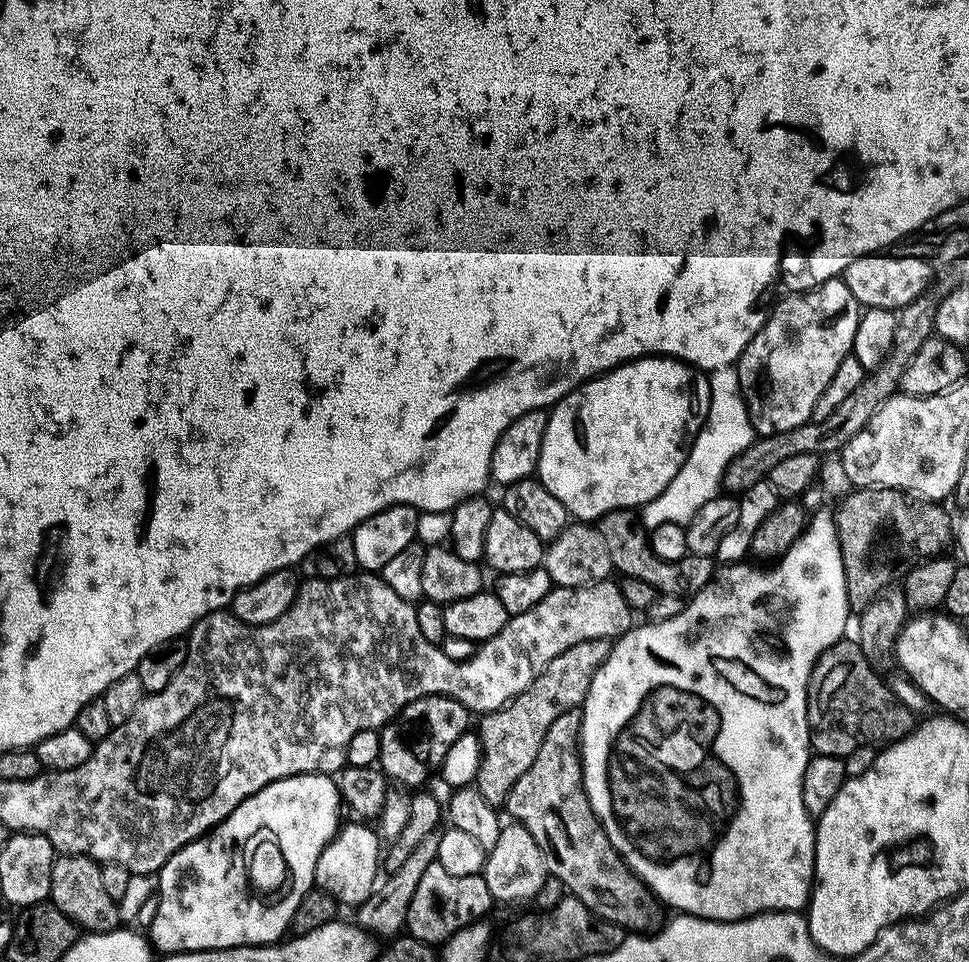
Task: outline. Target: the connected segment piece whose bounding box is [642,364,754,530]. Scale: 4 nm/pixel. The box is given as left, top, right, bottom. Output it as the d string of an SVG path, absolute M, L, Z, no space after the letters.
M727 364L721 368L711 369L708 376L708 385L710 386L710 410L706 414L704 424L700 427L698 435L696 435L696 441L688 450L688 457L684 459L678 474L674 474L674 478L666 486L666 490L657 500L652 500L650 503L643 505L642 523L645 529L651 530L654 526L662 526L662 522L674 522L675 524L687 526L694 518L694 514L698 514L698 510L702 506L706 506L706 502L713 500L721 491L720 479L723 478L728 463L738 458L738 450L747 453L751 449L754 429L748 417L748 407L744 405L744 395L740 392L740 383L735 367Z

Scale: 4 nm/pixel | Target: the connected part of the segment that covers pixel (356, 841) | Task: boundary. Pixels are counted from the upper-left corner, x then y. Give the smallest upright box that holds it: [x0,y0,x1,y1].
[315,823,382,906]

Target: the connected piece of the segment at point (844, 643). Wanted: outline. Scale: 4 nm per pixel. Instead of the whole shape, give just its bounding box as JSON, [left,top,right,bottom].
[808,638,914,758]

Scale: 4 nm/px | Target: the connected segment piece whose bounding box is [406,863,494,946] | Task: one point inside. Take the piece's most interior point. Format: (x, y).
(422, 923)

